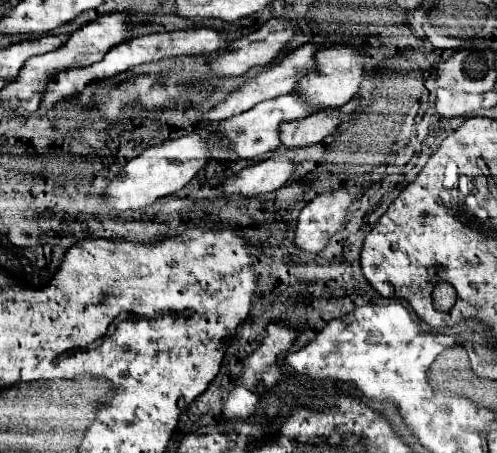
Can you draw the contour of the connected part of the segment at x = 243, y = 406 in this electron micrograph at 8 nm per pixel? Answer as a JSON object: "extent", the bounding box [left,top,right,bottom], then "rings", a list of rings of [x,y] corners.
{"extent":[221,385,258,420],"rings":[[[236,385],[234,391],[230,393],[228,401],[224,403],[224,411],[222,411],[221,419],[233,420],[234,417],[240,417],[245,420],[250,413],[254,413],[254,407],[258,403],[258,395],[248,391],[244,385]]]}

